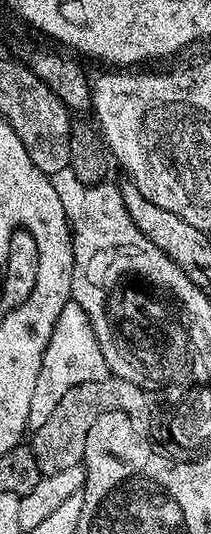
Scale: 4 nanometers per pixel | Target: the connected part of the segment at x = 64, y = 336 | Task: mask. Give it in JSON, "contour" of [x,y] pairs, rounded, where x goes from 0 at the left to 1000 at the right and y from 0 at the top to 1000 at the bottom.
{"contour":[[[351,566],[308,569],[280,596],[251,601],[242,640],[223,640],[223,655],[185,685],[185,715],[166,715],[166,730],[147,743],[133,800],[171,805],[204,798],[204,790],[242,783],[261,760],[280,760],[280,751],[299,738],[318,738],[318,730],[393,715],[479,712],[521,702],[521,697],[412,588]]]}

